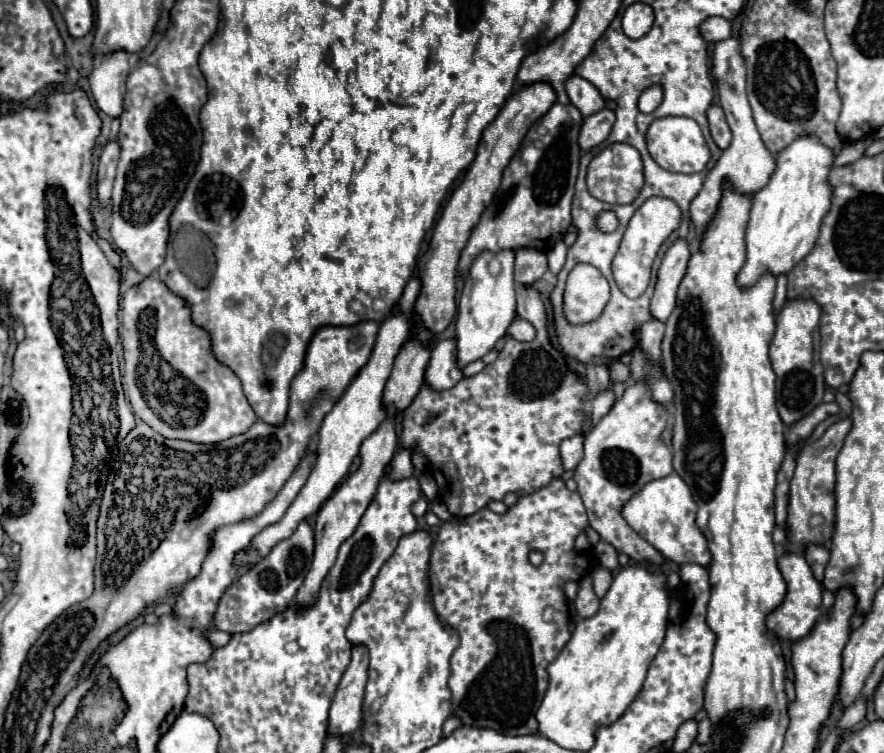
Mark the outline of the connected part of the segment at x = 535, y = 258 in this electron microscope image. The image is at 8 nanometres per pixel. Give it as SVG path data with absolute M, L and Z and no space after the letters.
M517 249L515 251L515 281L517 283L535 283L547 271L547 257L535 249Z

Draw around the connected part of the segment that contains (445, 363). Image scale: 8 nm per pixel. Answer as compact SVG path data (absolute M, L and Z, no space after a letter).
M441 339L435 343L429 365L425 369L425 381L437 389L451 389L457 381L463 379L463 371L457 369L457 345L453 339Z

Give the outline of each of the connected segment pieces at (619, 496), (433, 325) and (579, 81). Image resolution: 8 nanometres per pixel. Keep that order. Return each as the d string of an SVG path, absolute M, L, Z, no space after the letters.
M639 381L631 387L627 387L623 397L617 399L617 403L613 405L613 409L591 429L591 433L585 435L585 457L581 459L581 463L575 469L575 481L579 487L577 491L585 503L585 509L589 515L589 527L595 529L603 541L609 541L619 553L627 553L631 557L631 561L635 561L635 563L649 563L649 561L661 563L663 561L661 553L651 543L641 539L627 525L627 521L621 517L621 507L645 483L673 473L673 453L669 449L669 443L663 441L663 433L667 427L669 427L667 407L657 405L657 401L653 401L653 397L649 397L649 387L641 385L641 381Z
M535 83L527 87L519 87L501 113L495 117L495 121L483 131L483 137L477 147L477 157L473 159L471 167L467 169L461 185L453 191L451 199L447 201L435 229L433 237L429 243L427 253L419 261L419 281L421 281L421 291L419 297L413 305L413 313L419 317L421 325L431 331L433 341L447 329L447 325L455 317L455 285L457 285L457 263L463 247L467 245L471 229L477 225L483 209L491 203L499 183L501 183L501 173L511 161L511 157L517 153L521 139L529 131L529 127L539 121L549 107L555 103L557 95L547 83Z
M573 75L567 83L569 83L569 85L565 85L567 95L569 95L571 103L581 111L583 117L589 117L605 107L605 99L601 97L599 89L593 83L589 83L577 75Z

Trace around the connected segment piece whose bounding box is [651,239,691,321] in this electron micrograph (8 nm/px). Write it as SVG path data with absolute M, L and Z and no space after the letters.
M679 239L673 243L673 247L665 253L663 263L657 273L657 283L655 283L655 293L651 297L651 313L653 319L657 321L667 321L669 315L675 309L675 295L677 287L687 271L687 261L689 261L689 245L687 241Z

